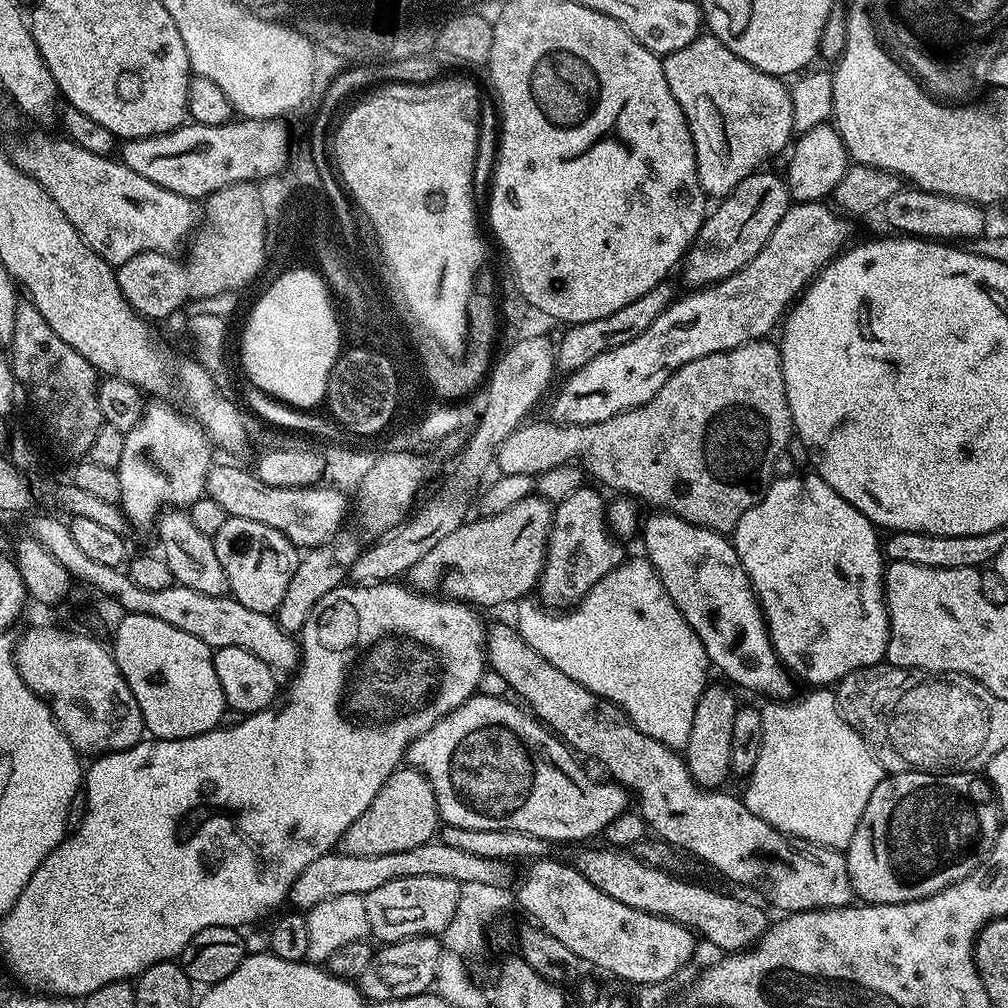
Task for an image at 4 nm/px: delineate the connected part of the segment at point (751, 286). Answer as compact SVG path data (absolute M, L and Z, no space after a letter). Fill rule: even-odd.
M805 200L789 203L786 214L782 214L782 222L774 226L774 234L770 234L766 246L762 246L762 250L758 250L756 257L742 266L742 270L738 270L730 278L719 280L717 284L689 291L689 296L681 295L673 299L670 307L658 314L658 318L654 318L654 323L650 325L650 330L646 330L646 334L638 334L634 342L626 342L626 346L606 350L606 354L590 358L586 366L567 373L552 400L551 419L558 424L606 422L606 418L614 418L614 414L622 414L650 402L650 398L654 398L654 394L658 394L658 390L666 386L670 374L686 366L686 362L694 362L694 358L706 358L706 354L734 350L751 340L765 339L769 335L768 331L776 323L776 327L781 323L782 317L791 309L797 297L819 276L824 266L836 259L849 243L847 240L852 236L852 228L848 221L847 215L841 214L828 202Z

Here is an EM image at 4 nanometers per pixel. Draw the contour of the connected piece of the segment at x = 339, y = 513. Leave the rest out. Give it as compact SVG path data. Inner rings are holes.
M220 462L213 463L212 467L209 468L206 486L204 487L205 493L210 498L214 498L214 502L218 502L218 506L222 506L222 510L226 510L229 516L250 518L250 522L262 522L262 526L270 526L274 530L286 534L286 538L290 538L290 542L300 550L317 548L318 545L325 544L345 527L344 519L347 516L349 519L350 516L350 496L349 493L347 496L343 492L344 490L343 487L333 486L328 482L308 484L305 488L266 486L266 482L257 478L255 471L248 469L247 472L246 469L239 468L236 464L220 464Z

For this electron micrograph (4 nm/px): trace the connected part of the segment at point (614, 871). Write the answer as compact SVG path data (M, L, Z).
M592 846L581 847L584 849L570 860L582 878L598 886L598 890L610 894L610 898L622 902L622 906L634 906L634 910L665 916L691 928L701 941L709 940L714 947L721 948L721 953L731 954L751 948L770 927L767 914L758 905L751 904L740 896L727 896L724 892L715 892L702 884L679 880L678 877L671 876L674 875L671 871L648 865L635 854L614 846L588 847Z

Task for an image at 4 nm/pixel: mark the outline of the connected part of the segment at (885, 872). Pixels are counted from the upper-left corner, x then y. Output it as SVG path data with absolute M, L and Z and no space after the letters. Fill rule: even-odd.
M893 772L885 775L884 779L874 786L874 794L870 794L870 802L866 802L866 810L862 810L862 818L858 818L858 830L854 830L854 838L850 838L846 855L848 857L848 874L852 883L852 891L863 903L866 904L901 904L902 902L914 902L927 896L938 894L946 890L954 882L966 878L986 859L988 851L994 846L1002 827L1002 813L1000 805L996 802L996 793L992 791L992 785L983 775L975 772Z

